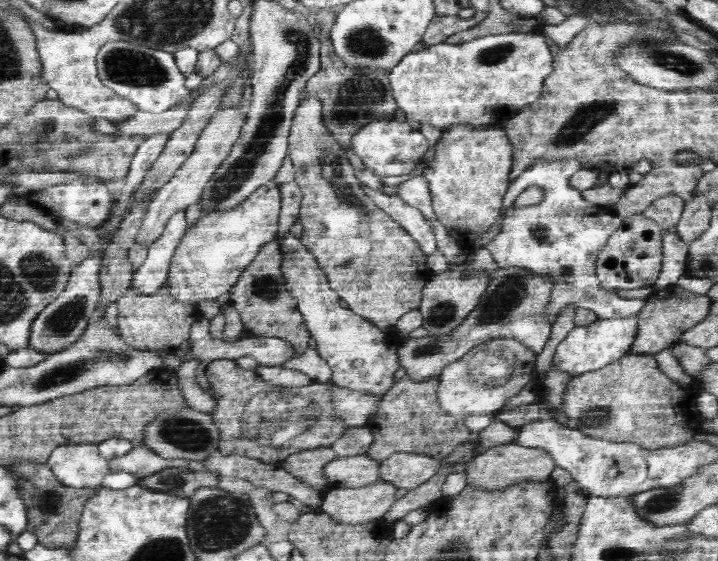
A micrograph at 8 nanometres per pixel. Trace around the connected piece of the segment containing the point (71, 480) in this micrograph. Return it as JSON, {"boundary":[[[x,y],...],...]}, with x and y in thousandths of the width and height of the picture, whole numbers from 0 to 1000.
{"boundary":[[[116,788],[114,791],[88,793],[78,799],[64,827],[70,838],[84,854],[92,866],[103,870],[136,868],[142,859],[142,850],[155,840],[152,822],[138,807],[135,793],[127,788]]]}

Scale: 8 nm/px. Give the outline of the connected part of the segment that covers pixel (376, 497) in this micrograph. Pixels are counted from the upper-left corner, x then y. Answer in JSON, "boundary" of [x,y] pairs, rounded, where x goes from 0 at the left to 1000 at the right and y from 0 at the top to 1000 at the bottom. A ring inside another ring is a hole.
{"boundary":[[[521,854],[497,868],[458,868],[453,879],[454,888],[446,906],[446,913],[457,916],[468,934],[478,934],[479,938],[529,930],[546,909],[547,898],[557,891],[554,873],[557,873],[554,865],[529,854]]]}

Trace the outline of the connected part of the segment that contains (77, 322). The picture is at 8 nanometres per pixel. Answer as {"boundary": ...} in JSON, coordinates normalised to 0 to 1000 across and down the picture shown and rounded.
{"boundary":[[[127,455],[100,481],[96,501],[89,520],[64,545],[63,553],[47,570],[45,585],[45,606],[42,619],[58,626],[81,627],[84,619],[95,619],[107,608],[116,595],[118,585],[127,574],[134,556],[134,538],[138,529],[136,483],[141,469],[139,460],[127,460]]]}

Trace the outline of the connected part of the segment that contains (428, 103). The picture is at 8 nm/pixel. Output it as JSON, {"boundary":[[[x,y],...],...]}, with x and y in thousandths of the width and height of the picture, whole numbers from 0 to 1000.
{"boundary":[[[751,52],[737,59],[713,53],[667,64],[639,78],[616,73],[595,80],[589,89],[567,93],[542,132],[552,185],[561,194],[568,214],[586,228],[607,234],[627,219],[646,216],[657,216],[663,223],[685,216],[703,217],[726,189],[738,185],[749,175],[760,139],[772,128],[772,98],[760,68],[762,64]]]}

